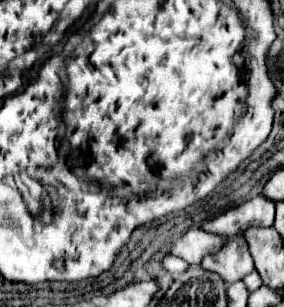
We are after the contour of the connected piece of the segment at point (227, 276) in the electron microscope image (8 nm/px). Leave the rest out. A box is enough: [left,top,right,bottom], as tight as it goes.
[202,235,254,285]

